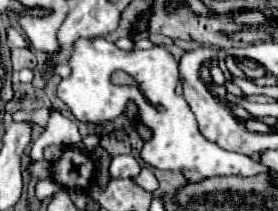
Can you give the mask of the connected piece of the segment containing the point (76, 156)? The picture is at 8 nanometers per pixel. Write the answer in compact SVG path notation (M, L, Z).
M67 146L59 160L51 164L53 178L65 188L89 190L89 182L95 174L95 162L83 152Z

